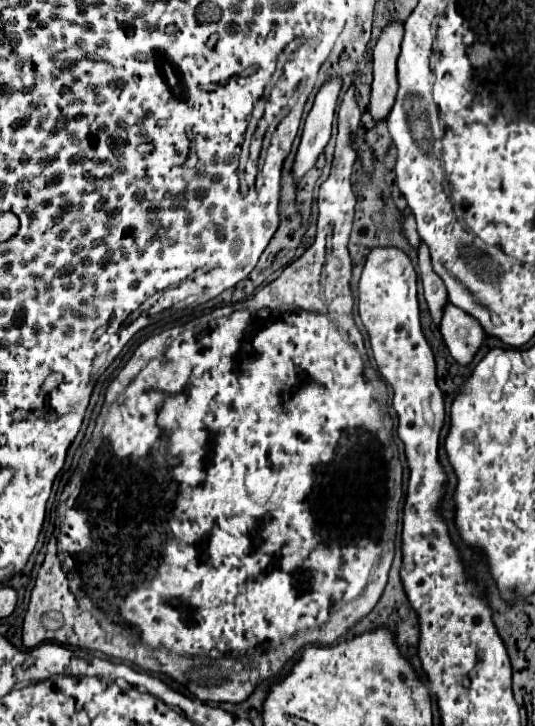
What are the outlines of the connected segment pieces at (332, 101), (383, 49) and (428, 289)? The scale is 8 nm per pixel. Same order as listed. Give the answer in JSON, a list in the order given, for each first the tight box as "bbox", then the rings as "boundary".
[{"bbox":[294,77,342,179],"boundary":[[[330,77],[318,91],[314,99],[314,107],[310,109],[304,131],[302,131],[302,141],[296,153],[294,161],[294,177],[300,179],[306,171],[310,171],[318,159],[318,155],[324,151],[330,131],[332,131],[332,121],[334,121],[334,109],[338,101],[338,93],[342,89],[342,77]]]},{"bbox":[370,23,402,123],"boundary":[[[392,23],[392,27],[384,29],[384,35],[380,35],[380,43],[376,43],[374,47],[374,83],[370,95],[370,115],[376,123],[386,121],[396,101],[396,61],[400,55],[402,35],[402,23]]]},{"bbox":[418,243,448,327],"boundary":[[[424,243],[420,245],[420,251],[418,251],[418,269],[420,269],[422,285],[424,285],[424,297],[426,297],[430,313],[432,313],[432,321],[436,323],[436,327],[440,327],[440,319],[442,319],[440,315],[444,315],[444,305],[448,303],[448,293],[444,287],[444,281],[432,271],[430,251]]]}]

